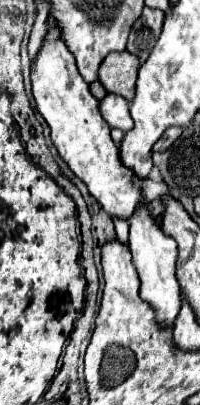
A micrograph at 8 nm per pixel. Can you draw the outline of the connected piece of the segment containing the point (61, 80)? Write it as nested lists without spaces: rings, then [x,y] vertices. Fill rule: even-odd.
[[[52,18],[48,20],[48,26],[42,48],[38,50],[30,70],[36,108],[50,126],[52,144],[68,168],[88,186],[88,192],[98,200],[110,218],[128,220],[138,204],[150,204],[152,200],[170,194],[170,188],[164,180],[150,182],[148,178],[136,176],[132,168],[122,164],[118,146],[110,138],[110,126],[98,112],[98,100],[90,94],[88,84],[78,74],[74,54],[68,50],[60,36],[60,28]]]

